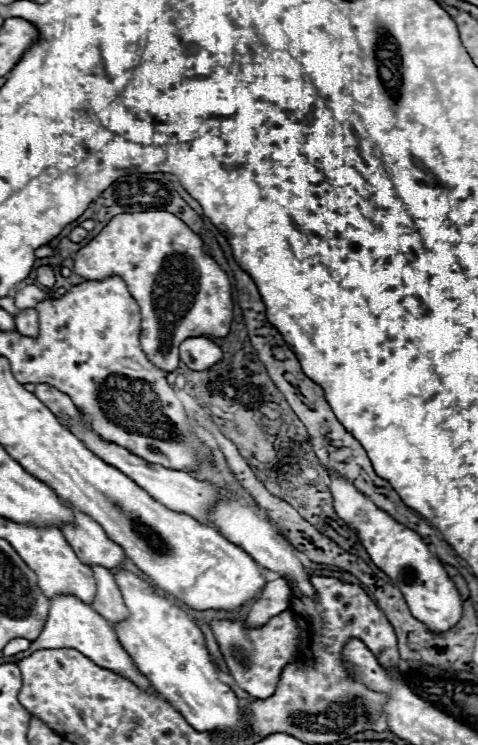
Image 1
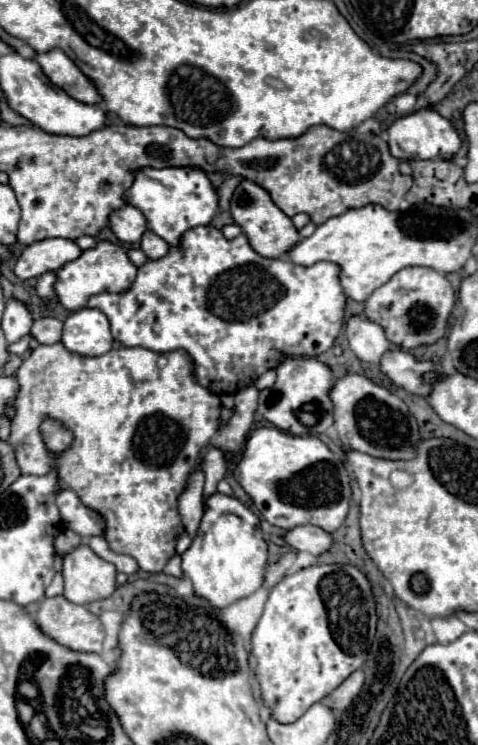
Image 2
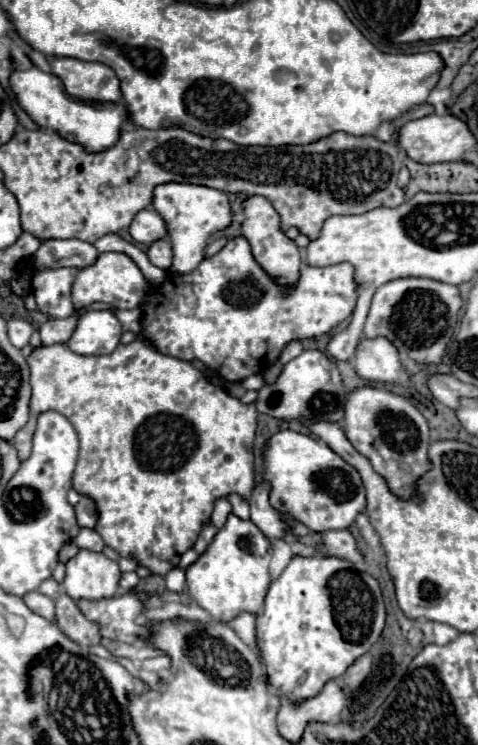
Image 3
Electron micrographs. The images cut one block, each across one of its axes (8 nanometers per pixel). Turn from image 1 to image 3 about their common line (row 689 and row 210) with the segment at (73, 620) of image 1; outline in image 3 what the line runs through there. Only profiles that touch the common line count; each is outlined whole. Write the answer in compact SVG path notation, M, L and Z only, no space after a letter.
M140 210L134 216L134 222L128 226L128 232L134 238L134 242L152 244L166 236L166 226L154 210Z

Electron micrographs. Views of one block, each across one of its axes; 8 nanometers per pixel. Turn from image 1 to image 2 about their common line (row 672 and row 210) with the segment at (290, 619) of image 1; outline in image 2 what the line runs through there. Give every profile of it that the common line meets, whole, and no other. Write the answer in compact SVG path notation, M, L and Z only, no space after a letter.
M240 182L232 196L230 212L234 222L246 232L250 246L264 258L280 258L298 244L298 230L294 228L292 220L282 214L282 210L278 210L278 206L274 206L274 202L270 200L270 194L266 194L266 190L262 190L262 186L254 182Z

